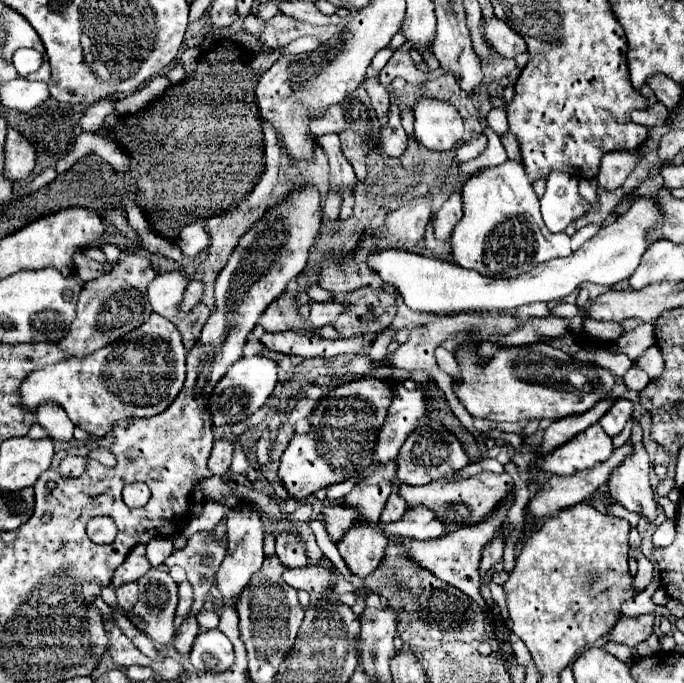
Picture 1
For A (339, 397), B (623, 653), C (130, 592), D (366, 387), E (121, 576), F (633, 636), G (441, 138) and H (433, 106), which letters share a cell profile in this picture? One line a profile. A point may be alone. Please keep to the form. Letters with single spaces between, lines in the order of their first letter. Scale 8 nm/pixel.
A D
B
C
E
F
G H

